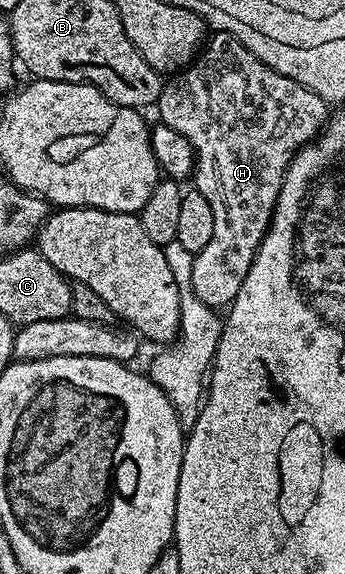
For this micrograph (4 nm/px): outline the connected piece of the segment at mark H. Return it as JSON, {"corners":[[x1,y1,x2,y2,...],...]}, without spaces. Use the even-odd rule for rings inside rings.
{"corners":[[215,32,198,56,163,84,156,102,161,124,180,131,194,148,193,188,212,207,212,239,204,251,194,254,192,283,195,295,211,307,229,306,236,299,260,243,270,226,274,208,284,183,284,175,298,152,309,145,328,120,328,102,308,87,272,71,240,39,231,33]]}

